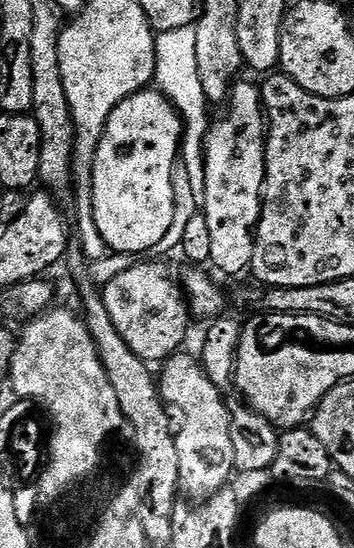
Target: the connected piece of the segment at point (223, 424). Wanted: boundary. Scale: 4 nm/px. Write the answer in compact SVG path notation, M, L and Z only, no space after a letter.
M177 353L163 364L158 375L160 397L165 404L177 403L184 414L184 424L175 432L178 445L180 491L189 500L206 501L229 486L228 478L236 471L232 440L232 411L224 404L225 392L210 381L203 362L192 355Z

